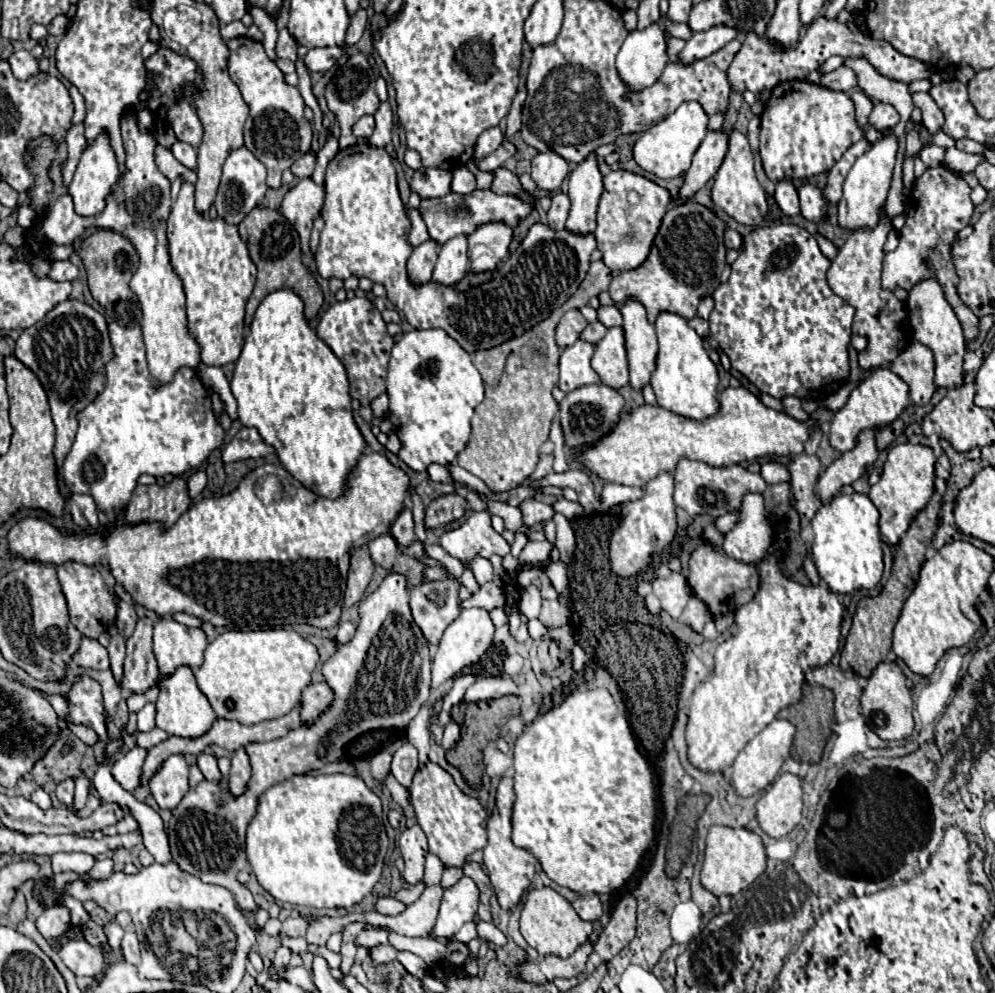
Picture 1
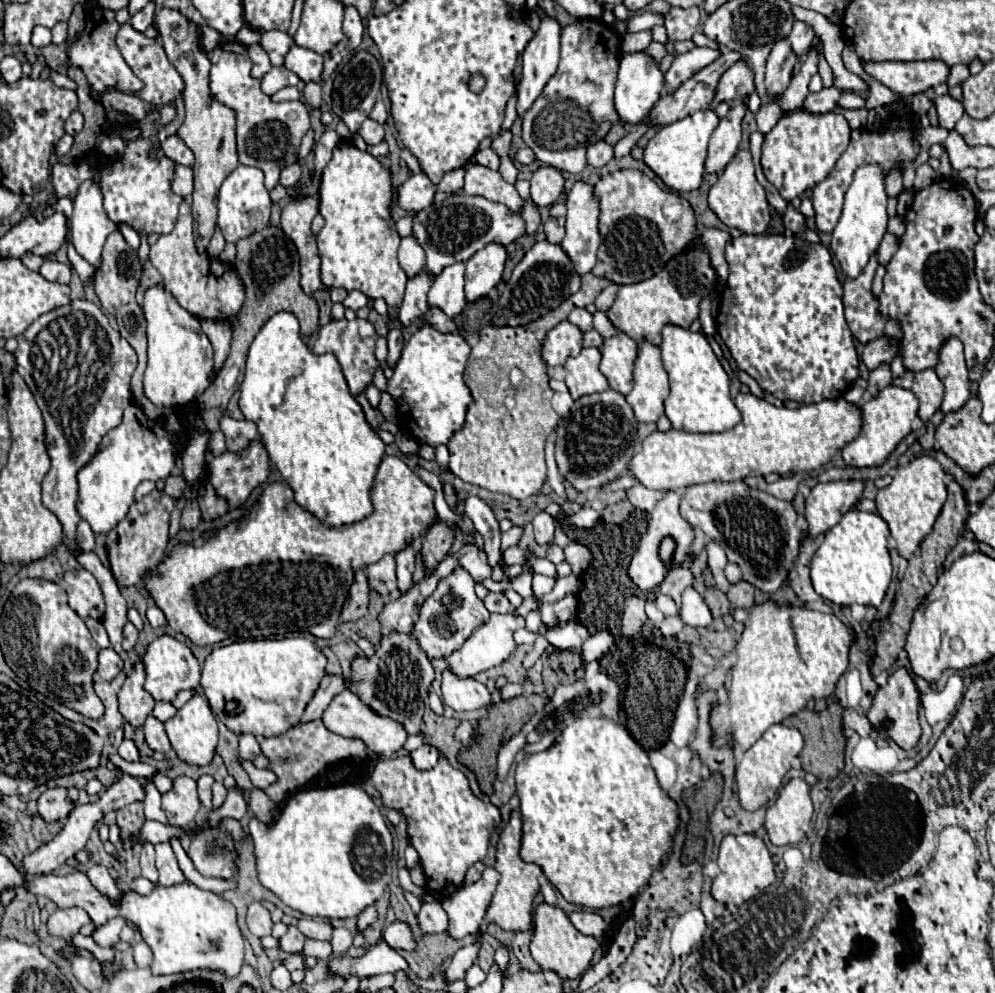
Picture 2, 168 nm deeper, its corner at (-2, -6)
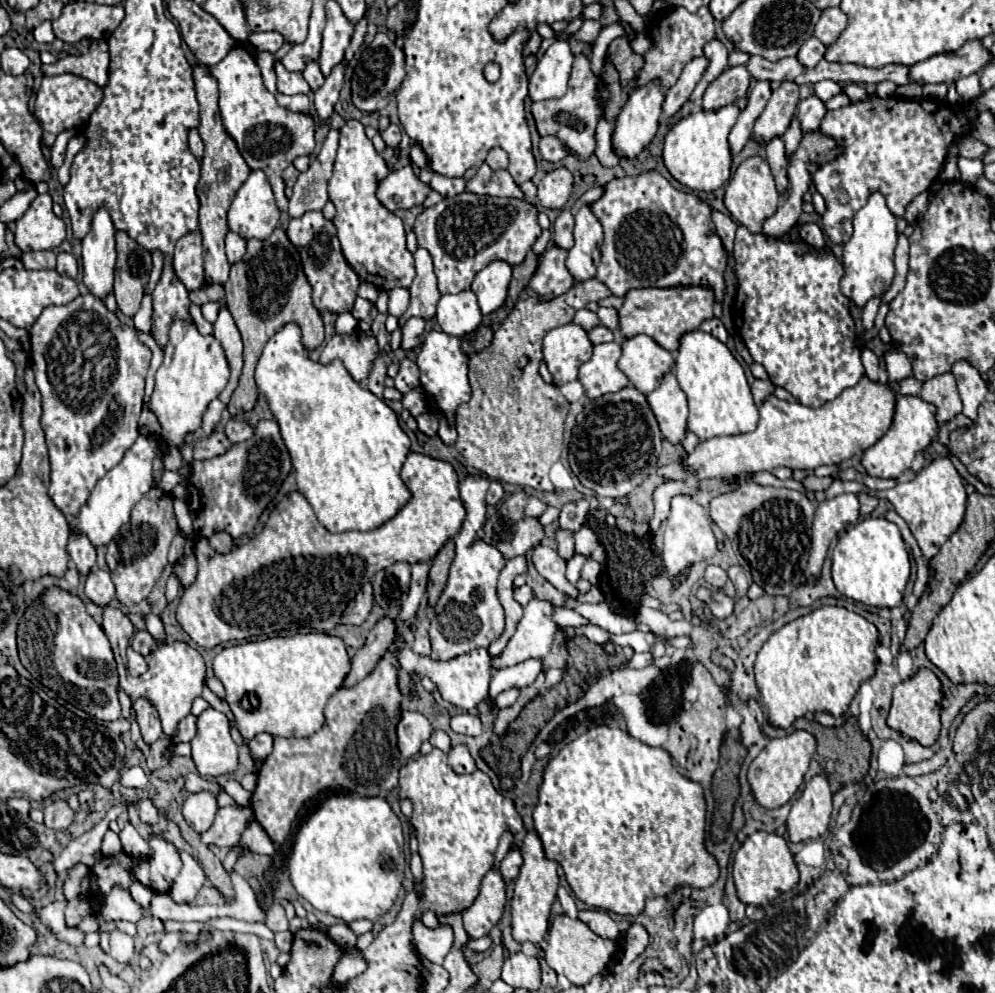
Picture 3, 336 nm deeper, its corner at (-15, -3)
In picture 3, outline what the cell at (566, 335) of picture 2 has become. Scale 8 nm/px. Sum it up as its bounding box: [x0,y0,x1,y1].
[542,323,592,387]

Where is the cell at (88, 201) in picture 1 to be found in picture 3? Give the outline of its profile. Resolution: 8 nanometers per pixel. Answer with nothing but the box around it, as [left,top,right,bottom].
[82,209,116,299]

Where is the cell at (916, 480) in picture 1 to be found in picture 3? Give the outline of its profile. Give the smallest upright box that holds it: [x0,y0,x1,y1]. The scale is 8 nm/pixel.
[815,459,966,561]

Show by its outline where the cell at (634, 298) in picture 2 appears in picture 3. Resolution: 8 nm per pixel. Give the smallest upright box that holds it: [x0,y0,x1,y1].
[618,287,714,351]

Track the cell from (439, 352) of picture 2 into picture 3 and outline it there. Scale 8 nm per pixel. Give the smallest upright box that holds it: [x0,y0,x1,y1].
[416,331,470,425]

